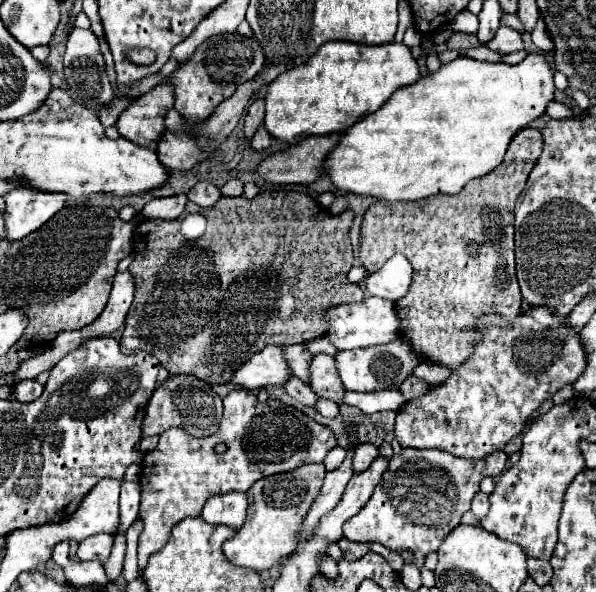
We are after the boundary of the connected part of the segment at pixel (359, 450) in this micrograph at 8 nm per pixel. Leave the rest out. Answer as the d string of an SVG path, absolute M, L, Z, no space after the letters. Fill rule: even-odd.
M360 443L354 447L352 453L352 469L354 473L362 473L364 469L368 469L368 465L376 459L378 455L378 447L372 443Z

